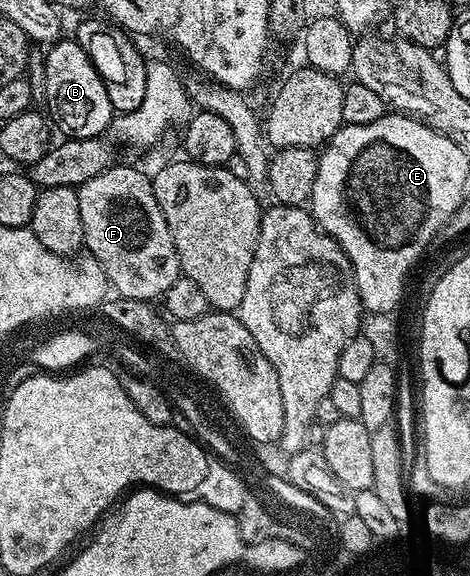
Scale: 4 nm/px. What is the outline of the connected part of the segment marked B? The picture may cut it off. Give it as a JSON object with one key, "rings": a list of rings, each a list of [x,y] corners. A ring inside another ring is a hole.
{"rings":[[[60,38],[46,49],[44,58],[46,103],[51,104],[49,116],[64,133],[73,139],[102,137],[110,129],[113,109],[105,82],[97,74],[89,54],[74,38]]]}

